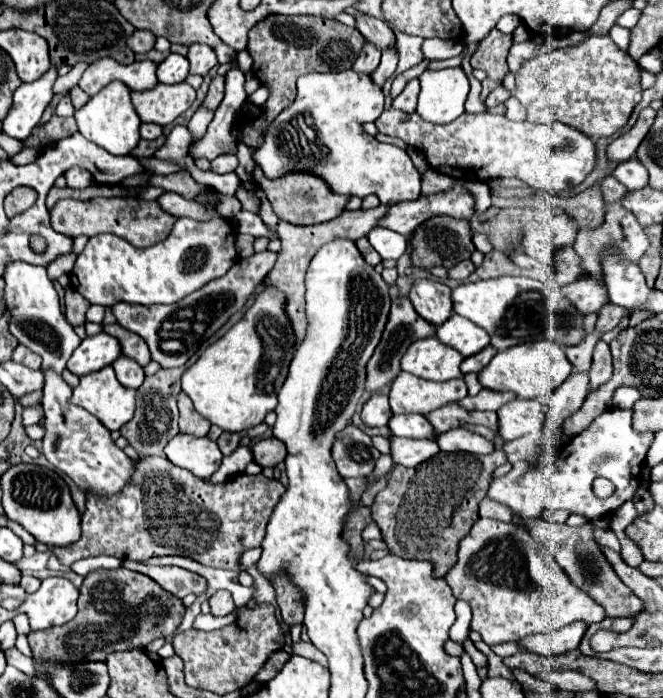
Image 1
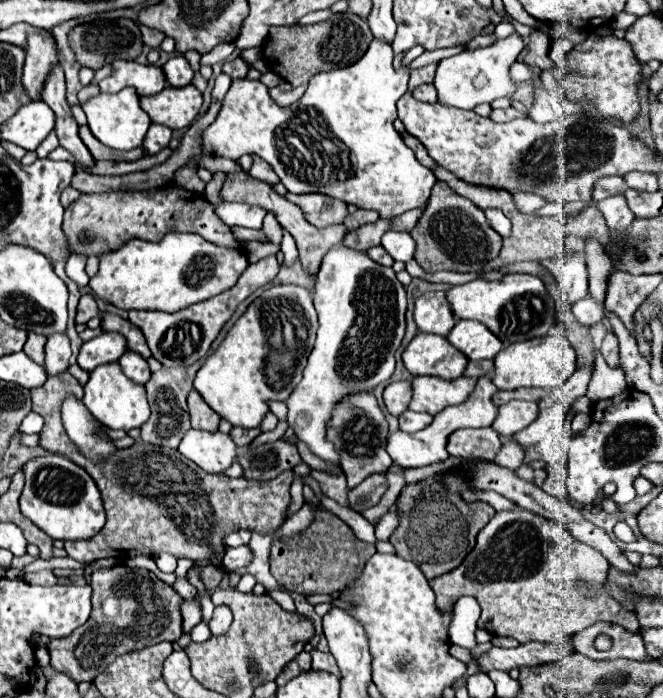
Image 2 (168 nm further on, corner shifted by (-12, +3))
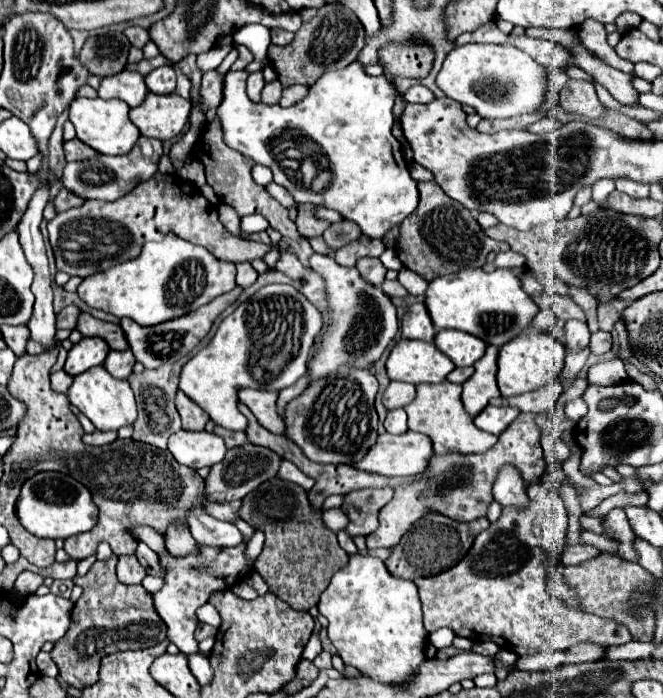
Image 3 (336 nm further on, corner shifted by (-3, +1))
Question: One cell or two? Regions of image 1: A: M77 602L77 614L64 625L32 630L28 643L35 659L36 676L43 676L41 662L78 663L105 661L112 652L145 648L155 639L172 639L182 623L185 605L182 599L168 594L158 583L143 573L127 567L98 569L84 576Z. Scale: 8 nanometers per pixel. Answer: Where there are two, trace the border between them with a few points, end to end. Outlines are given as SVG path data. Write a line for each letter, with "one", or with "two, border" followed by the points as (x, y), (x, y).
A: one

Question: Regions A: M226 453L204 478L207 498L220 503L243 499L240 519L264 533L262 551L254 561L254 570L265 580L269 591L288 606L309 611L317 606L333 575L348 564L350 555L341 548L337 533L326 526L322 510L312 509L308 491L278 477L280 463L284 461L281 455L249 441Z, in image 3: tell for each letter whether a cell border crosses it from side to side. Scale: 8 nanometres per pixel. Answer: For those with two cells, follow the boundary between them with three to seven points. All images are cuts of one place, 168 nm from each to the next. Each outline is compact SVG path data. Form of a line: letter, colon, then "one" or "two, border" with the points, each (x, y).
A: two, border (277, 477), (264, 481), (242, 498)

